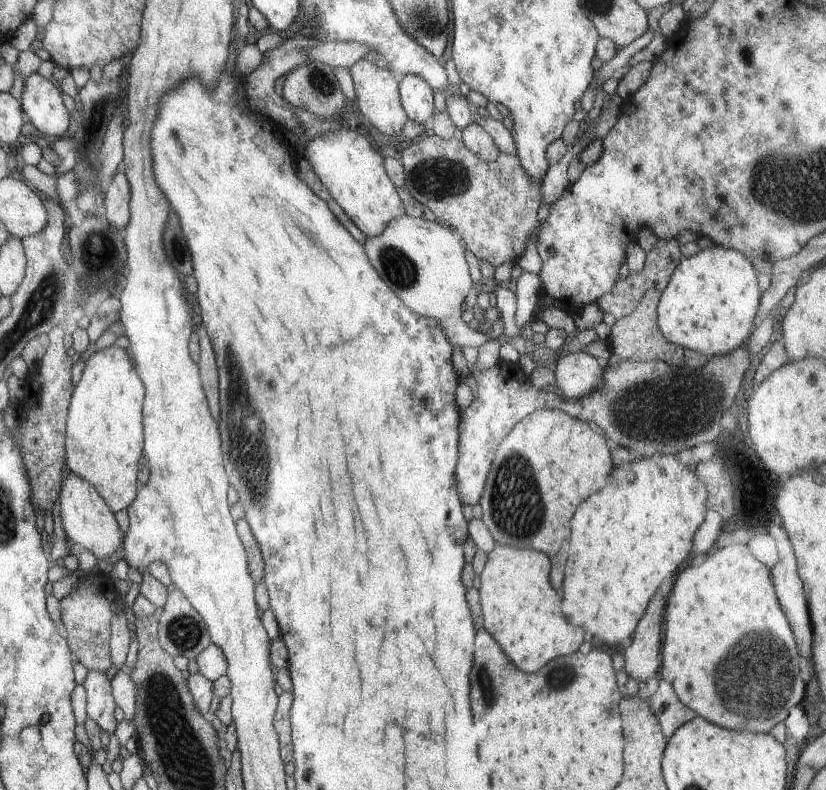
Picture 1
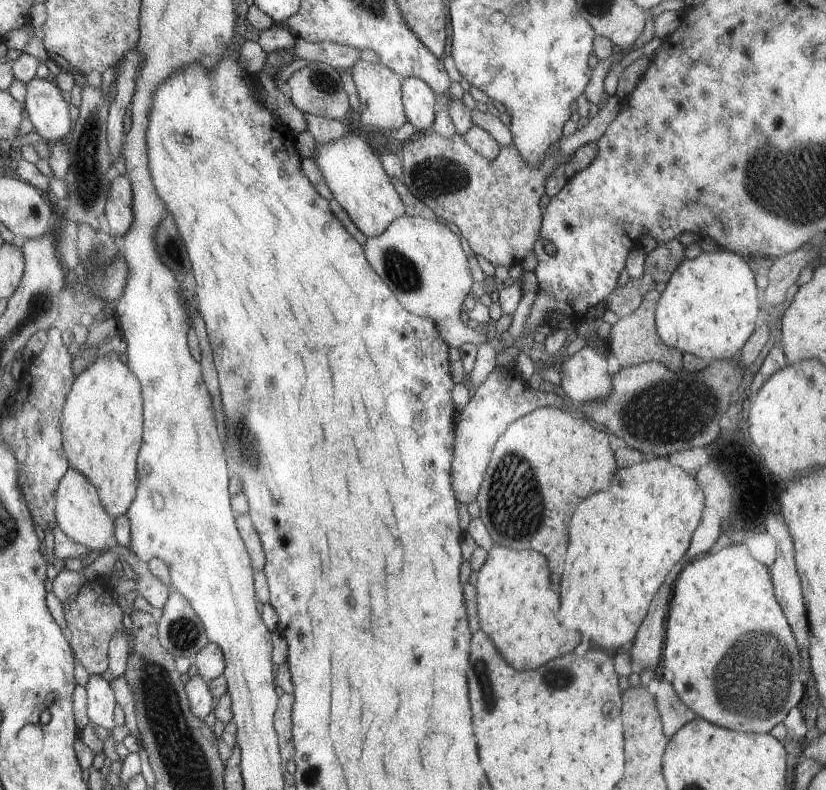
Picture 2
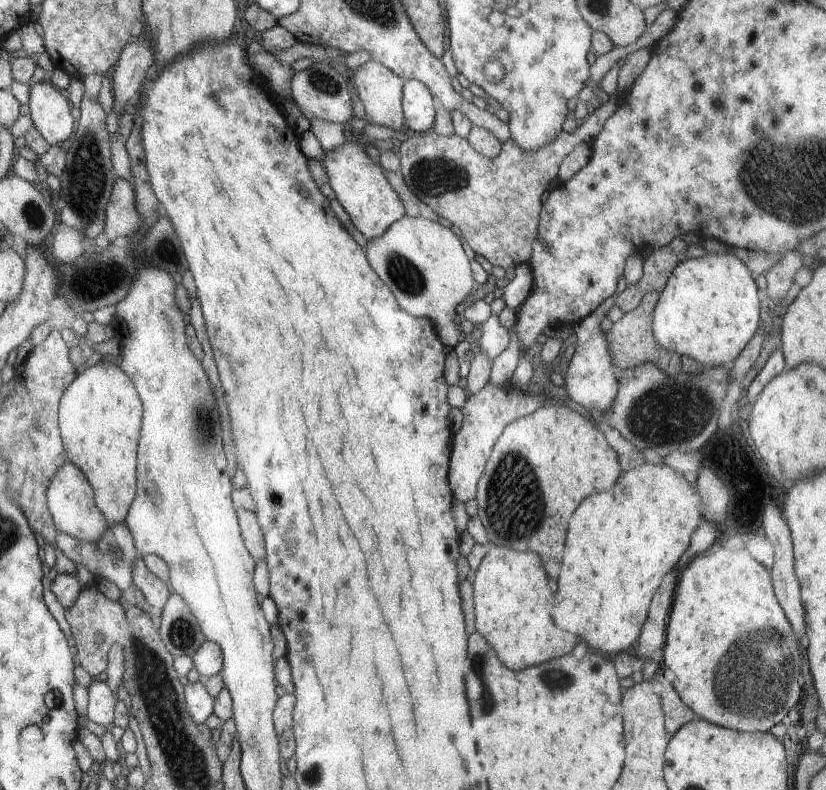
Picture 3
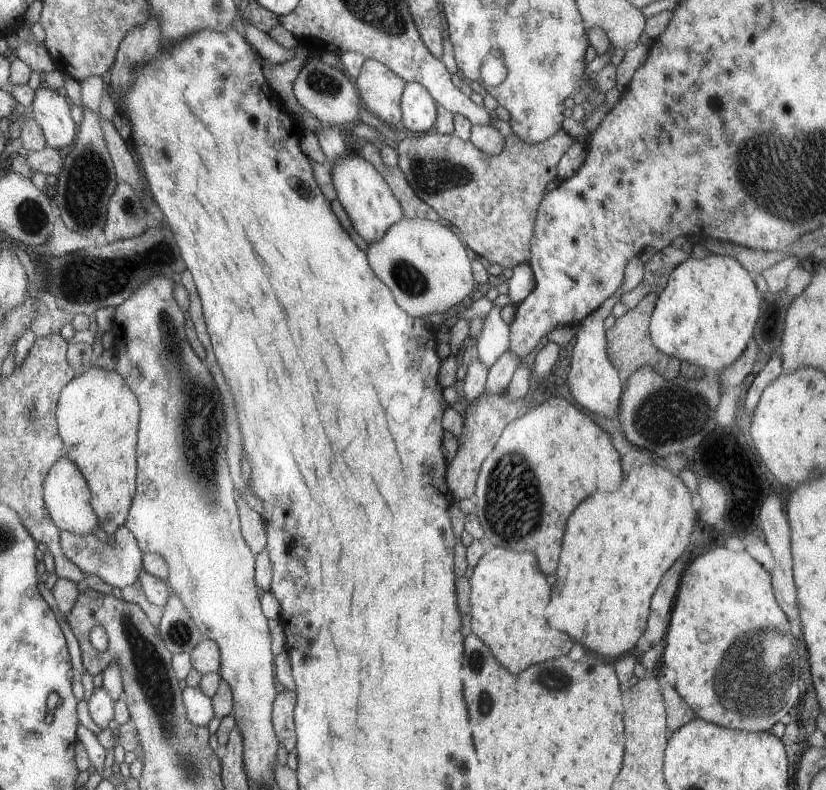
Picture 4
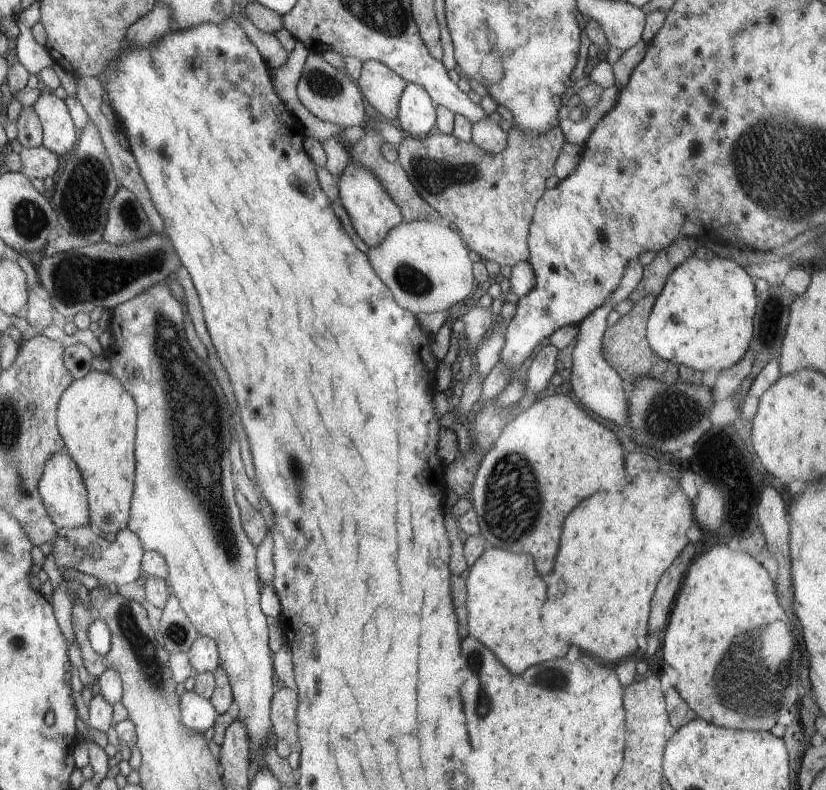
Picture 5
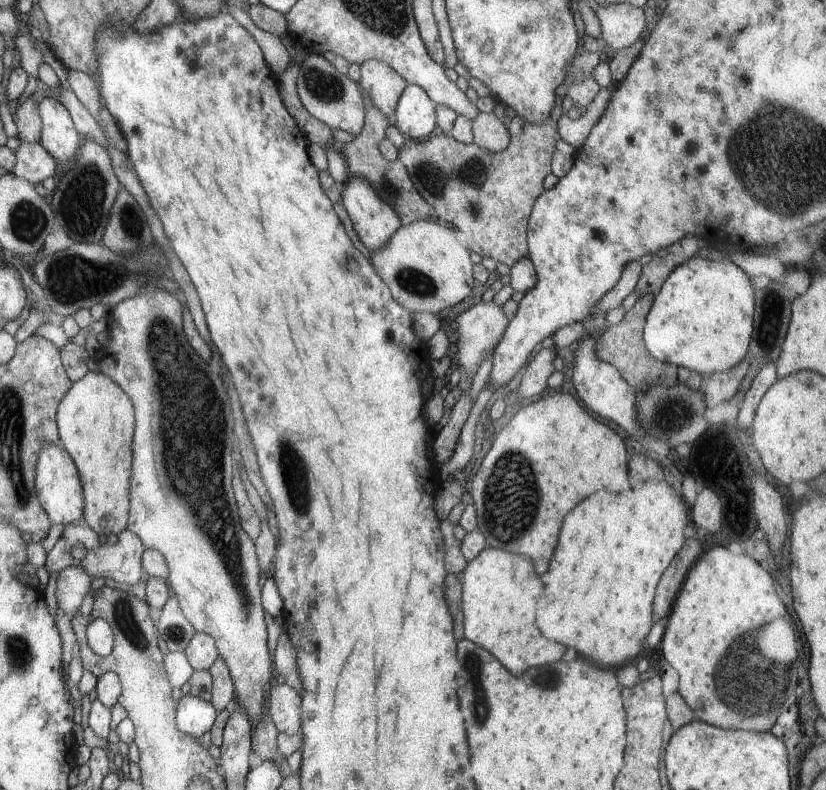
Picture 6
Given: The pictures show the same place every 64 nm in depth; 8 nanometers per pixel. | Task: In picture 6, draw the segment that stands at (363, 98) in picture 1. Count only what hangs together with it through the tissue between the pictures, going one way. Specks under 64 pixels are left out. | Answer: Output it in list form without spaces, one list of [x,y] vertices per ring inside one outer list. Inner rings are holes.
[[[367,59],[360,64],[357,86],[368,95],[373,106],[389,118],[393,118],[397,99],[407,85],[408,82],[383,61]]]

